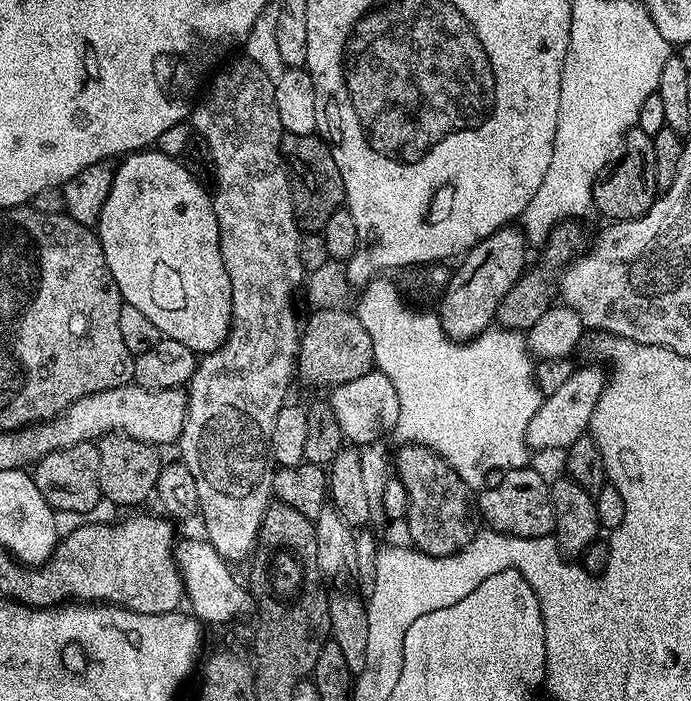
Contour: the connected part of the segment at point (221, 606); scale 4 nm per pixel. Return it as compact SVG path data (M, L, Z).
M207 539L180 540L174 544L176 569L180 571L180 581L184 583L184 595L189 609L205 625L228 624L235 616L244 616L253 611L252 594L243 583L232 577L229 561L224 560L209 544Z

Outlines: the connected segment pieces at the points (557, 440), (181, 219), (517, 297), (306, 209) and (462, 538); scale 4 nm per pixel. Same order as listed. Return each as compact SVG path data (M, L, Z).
M577 367L570 378L554 394L544 396L540 402L538 414L530 418L530 426L526 426L526 440L529 449L560 448L567 450L569 446L589 431L594 406L598 406L598 398L604 392L606 372L600 368Z
M159 150L129 152L115 165L110 194L102 206L99 220L94 225L94 231L100 238L102 254L106 258L106 266L110 270L112 281L118 286L123 303L138 306L138 310L142 310L142 314L146 314L146 318L150 318L150 322L158 326L161 337L177 340L195 354L207 354L218 350L218 346L222 346L222 342L228 337L228 327L232 321L230 274L226 274L226 266L222 262L220 231L218 230L218 218L214 214L212 196L209 189L207 192L204 188L206 188L205 185L196 180L194 174L190 174L186 166L175 156L167 156Z
M565 220L550 233L542 248L544 257L536 265L533 263L521 276L520 281L506 294L506 298L502 298L495 318L495 323L499 327L509 328L511 332L527 333L528 329L534 326L534 322L538 322L538 318L542 318L542 314L546 314L546 310L553 307L558 296L560 273L575 257L585 251L589 243L590 236L584 233L582 225L583 223L575 220Z
M285 135L280 141L280 154L286 158L288 179L292 181L292 205L296 225L308 234L323 233L330 214L334 214L345 203L342 174L334 166L328 141L319 135Z
M404 442L399 446L401 448L396 452L396 460L394 456L394 476L402 482L402 486L406 486L408 495L406 525L408 524L408 536L412 539L409 540L411 547L431 556L449 556L462 551L478 535L478 527L476 528L478 508L474 503L473 489L469 488L466 482L462 482L460 475L434 450L411 442Z

